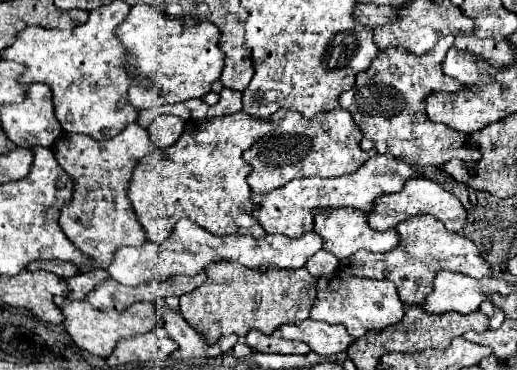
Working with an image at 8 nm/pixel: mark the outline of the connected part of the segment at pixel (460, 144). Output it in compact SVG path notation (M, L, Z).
M442 38L436 48L430 54L406 54L406 50L386 50L380 52L378 58L372 62L372 66L366 72L360 72L356 76L356 84L352 90L340 96L340 106L346 108L354 122L362 128L364 138L360 148L362 150L374 150L378 154L390 154L402 158L404 162L414 162L422 166L436 166L450 160L462 160L462 162L478 162L480 150L478 144L468 142L468 136L450 130L444 124L436 124L428 120L424 110L426 96L434 92L458 92L462 84L442 72L442 62L448 52L448 48L454 44L454 38Z

